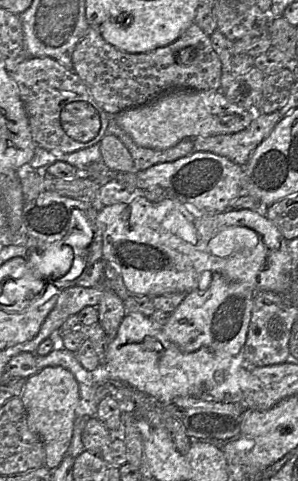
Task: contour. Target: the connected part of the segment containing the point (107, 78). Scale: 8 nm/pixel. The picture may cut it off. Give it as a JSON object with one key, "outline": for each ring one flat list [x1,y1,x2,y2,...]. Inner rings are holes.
{"outline":[[195,23,174,42,145,53,122,52,107,43,95,26,89,26,75,47,72,55,73,71,86,85,95,102,109,115,117,115,129,108,149,103,160,95,178,89,187,90,219,90,222,65,219,56,212,47,210,37],[185,47,195,49,195,58,188,65,180,65,176,56]]}

